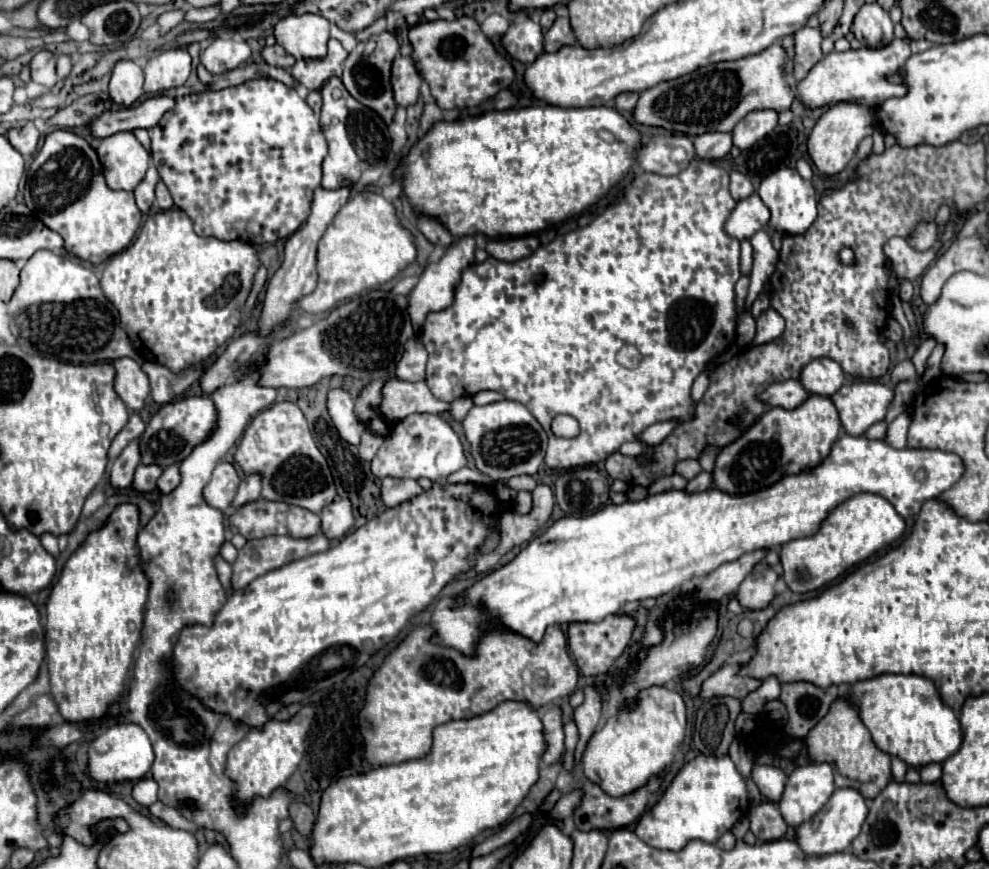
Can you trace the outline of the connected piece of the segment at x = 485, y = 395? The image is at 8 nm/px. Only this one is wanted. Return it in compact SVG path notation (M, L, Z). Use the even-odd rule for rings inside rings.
M486 390L486 392L478 392L472 396L472 402L474 404L492 404L502 400L503 397L498 392L492 392L492 390Z

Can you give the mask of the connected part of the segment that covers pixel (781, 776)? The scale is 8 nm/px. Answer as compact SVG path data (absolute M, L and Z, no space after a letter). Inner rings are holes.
M756 764L752 768L752 780L760 788L760 792L766 800L778 802L784 792L784 786L786 786L786 772L776 766Z

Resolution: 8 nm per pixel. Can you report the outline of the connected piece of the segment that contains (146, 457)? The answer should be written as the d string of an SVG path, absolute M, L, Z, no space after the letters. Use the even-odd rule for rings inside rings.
M194 396L194 398L184 398L178 402L164 404L150 420L146 426L140 442L140 456L142 464L156 464L160 468L168 468L174 462L182 462L196 444L202 444L212 430L216 428L216 408L210 396Z

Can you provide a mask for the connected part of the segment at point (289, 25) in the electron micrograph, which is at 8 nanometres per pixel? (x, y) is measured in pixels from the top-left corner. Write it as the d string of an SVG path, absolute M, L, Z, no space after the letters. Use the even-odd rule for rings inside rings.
M318 14L286 16L274 26L276 42L294 58L326 56L330 22Z

